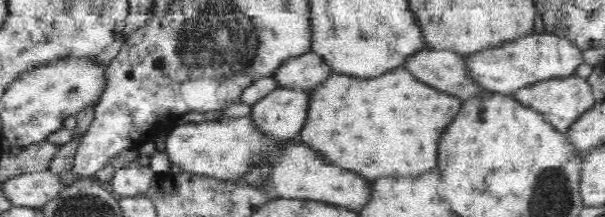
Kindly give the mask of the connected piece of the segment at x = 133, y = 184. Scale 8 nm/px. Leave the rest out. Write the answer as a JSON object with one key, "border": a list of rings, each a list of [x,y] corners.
{"border":[[[142,160],[117,169],[108,186],[119,198],[145,195],[157,175],[147,161]]]}

